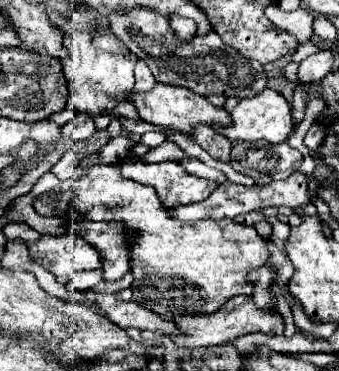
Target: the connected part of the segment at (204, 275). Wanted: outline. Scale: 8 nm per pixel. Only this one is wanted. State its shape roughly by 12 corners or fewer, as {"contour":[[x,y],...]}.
{"contour":[[96,164],[58,216],[124,222],[136,302],[218,312],[252,294],[266,242],[234,220],[174,220],[154,188]]}

